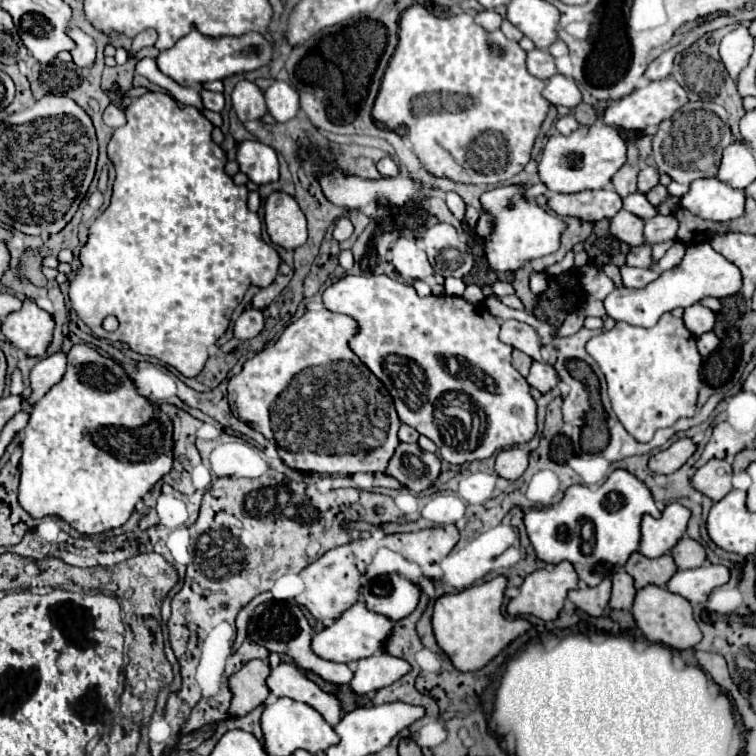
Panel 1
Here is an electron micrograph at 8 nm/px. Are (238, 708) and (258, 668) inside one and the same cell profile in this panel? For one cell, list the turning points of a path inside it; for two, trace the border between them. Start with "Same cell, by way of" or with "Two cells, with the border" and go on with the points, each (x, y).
Same cell, by way of (246, 688)

